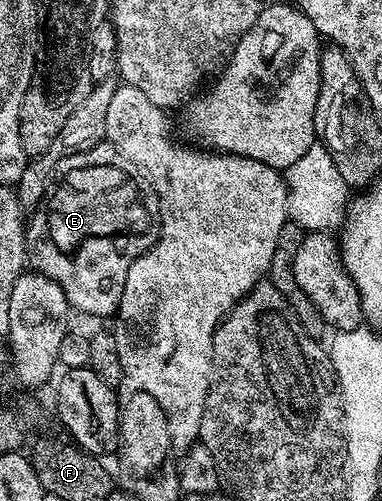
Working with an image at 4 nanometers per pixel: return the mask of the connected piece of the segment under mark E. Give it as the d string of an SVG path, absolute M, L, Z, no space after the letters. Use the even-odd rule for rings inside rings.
M104 143L93 147L84 153L77 155L69 155L64 161L60 161L59 166L54 169L51 179L47 183L47 190L38 205L35 206L30 214L29 220L25 225L25 249L29 254L31 261L38 272L44 273L49 279L53 279L57 283L57 287L61 287L61 291L65 291L65 299L68 306L72 310L75 309L79 313L84 313L87 317L107 317L118 314L119 304L121 303L121 295L125 291L125 275L129 275L129 267L133 267L133 263L141 254L152 249L159 238L159 200L153 191L153 187L144 177L143 173L134 165L129 163L129 159L125 159L125 155L121 155L121 151L117 151L109 143Z

